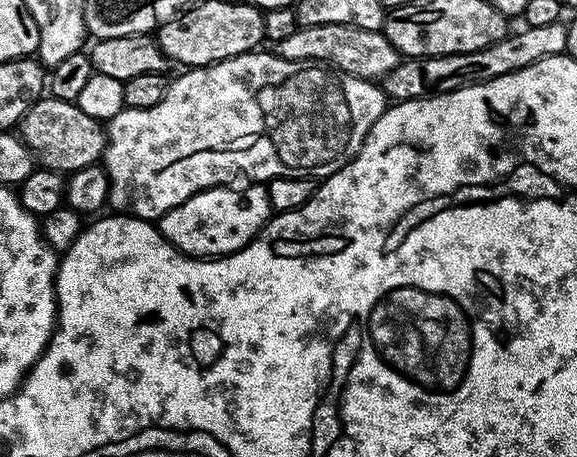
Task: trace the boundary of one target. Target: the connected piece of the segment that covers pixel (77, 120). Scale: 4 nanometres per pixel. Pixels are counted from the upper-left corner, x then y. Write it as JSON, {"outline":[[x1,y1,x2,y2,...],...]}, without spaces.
{"outline":[[44,95,23,116,17,125,18,135,31,147,36,161,44,168,56,168,58,172,70,174,90,164,100,163,107,148,107,134,104,125,89,118,70,100]]}

